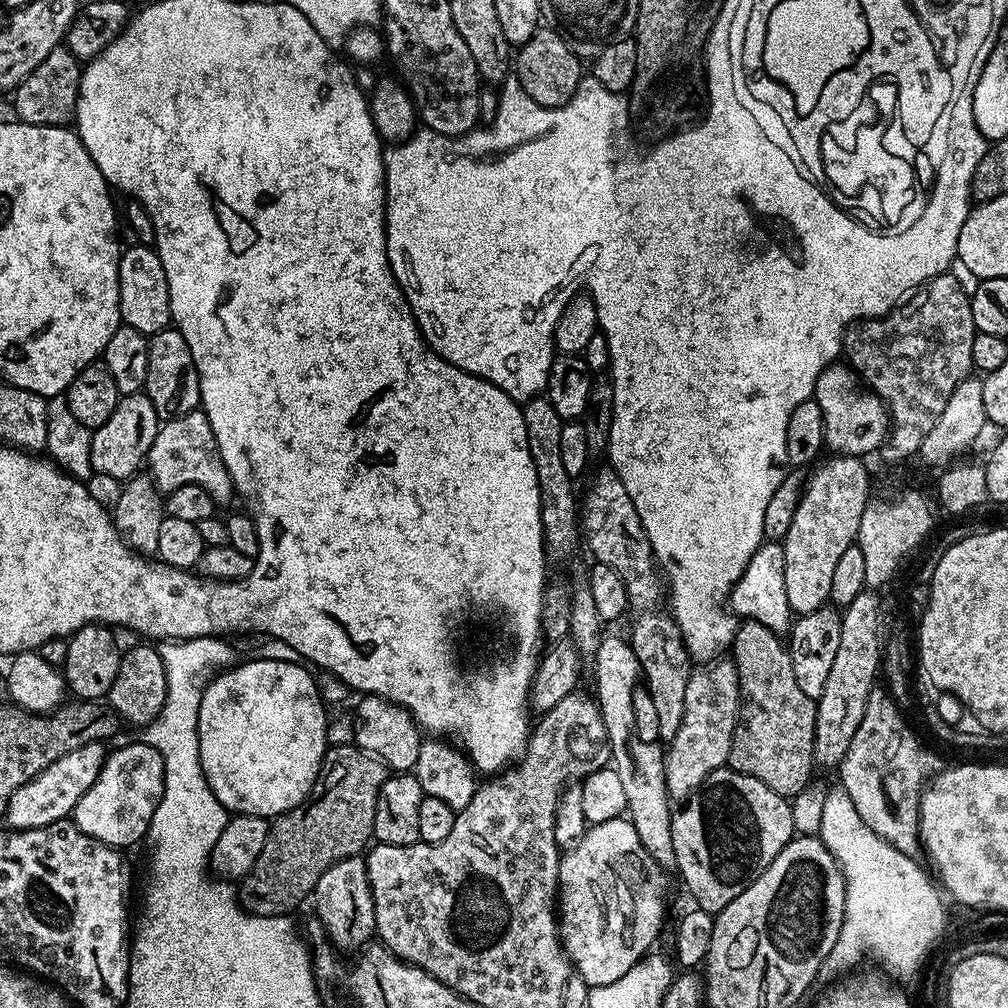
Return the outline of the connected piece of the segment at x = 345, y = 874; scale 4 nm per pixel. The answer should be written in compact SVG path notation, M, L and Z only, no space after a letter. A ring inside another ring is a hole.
M363 855L342 858L341 861L330 866L314 886L310 895L311 902L316 907L316 916L320 919L325 934L328 935L327 943L333 949L341 953L352 951L355 953L371 941L368 939L376 936L374 898L368 881L366 859Z

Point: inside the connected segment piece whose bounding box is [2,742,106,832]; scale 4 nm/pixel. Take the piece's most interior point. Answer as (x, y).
(51, 796)

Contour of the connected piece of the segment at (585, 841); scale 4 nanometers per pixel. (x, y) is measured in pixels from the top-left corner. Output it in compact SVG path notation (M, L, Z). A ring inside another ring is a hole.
M619 818L612 821L602 822L601 824L593 824L588 831L573 848L567 849L560 857L560 887L558 889L558 927L560 930L560 942L564 945L564 954L572 962L572 967L578 970L578 974L591 987L606 986L607 983L615 982L622 974L626 974L628 970L640 960L648 956L651 944L660 936L660 927L664 924L664 907L667 906L668 900L668 876L669 873L665 869L658 866L658 862L654 862L654 858L650 858L650 854L646 854L646 846L642 846L642 842L638 842L638 830L634 830L631 820L627 818Z

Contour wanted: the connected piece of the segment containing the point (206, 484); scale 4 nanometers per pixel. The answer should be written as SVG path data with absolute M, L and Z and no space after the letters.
M203 410L182 414L182 418L161 423L154 438L154 446L150 446L148 451L146 472L156 483L157 492L161 494L178 490L178 486L193 484L202 486L202 490L206 490L206 494L210 494L210 498L217 502L233 499L234 496L232 479L222 462L214 430L210 430L210 418L206 418Z

